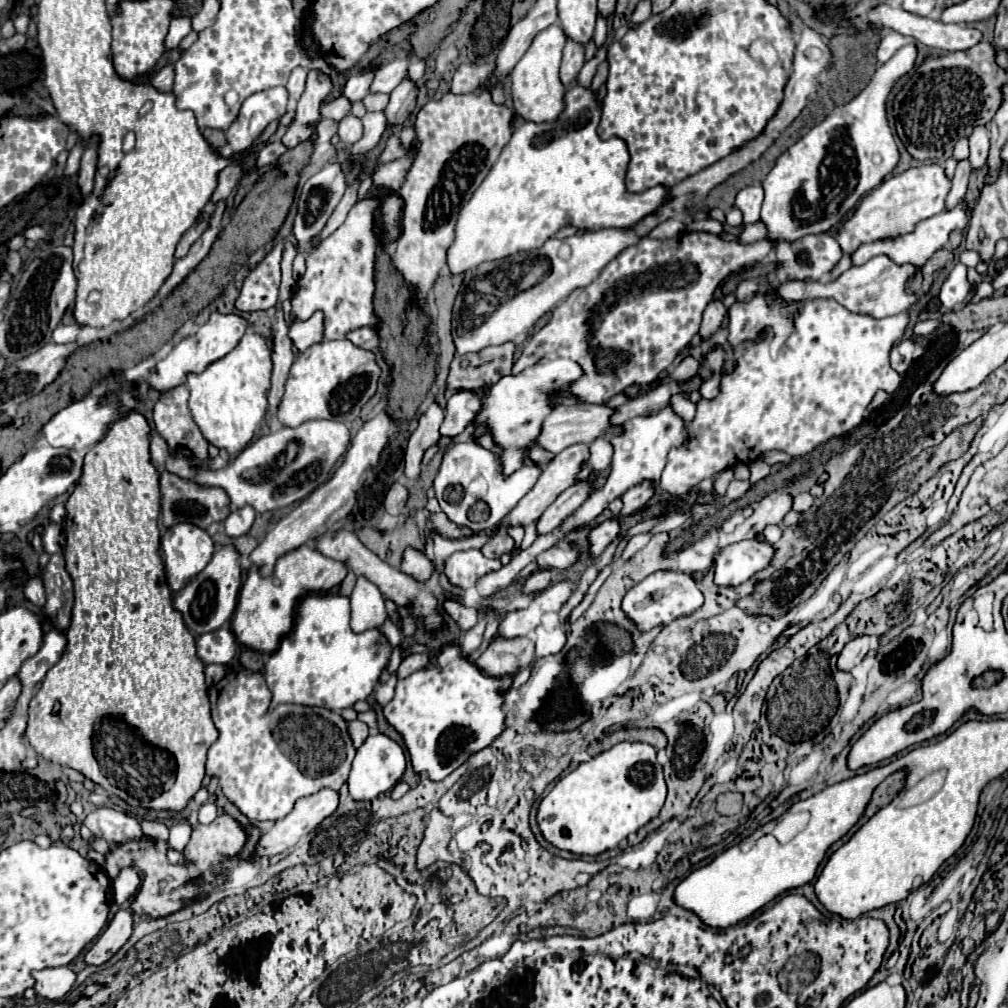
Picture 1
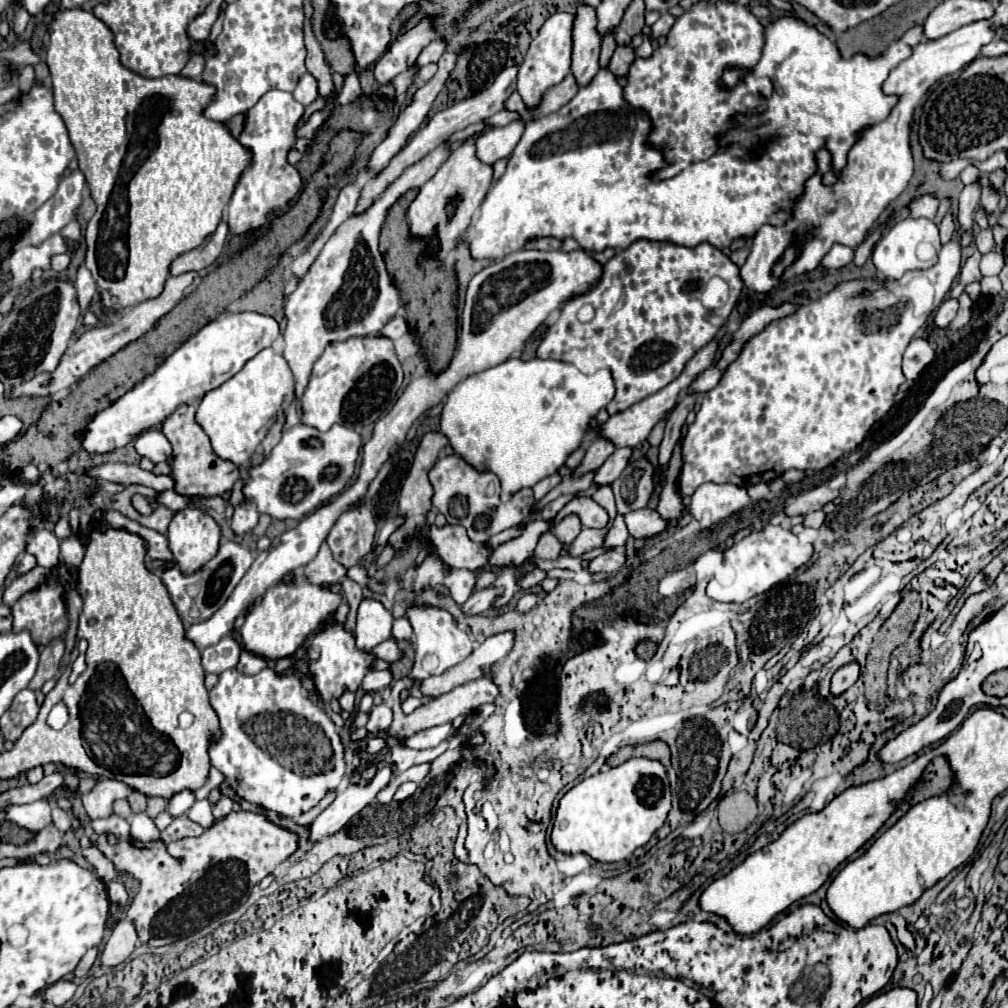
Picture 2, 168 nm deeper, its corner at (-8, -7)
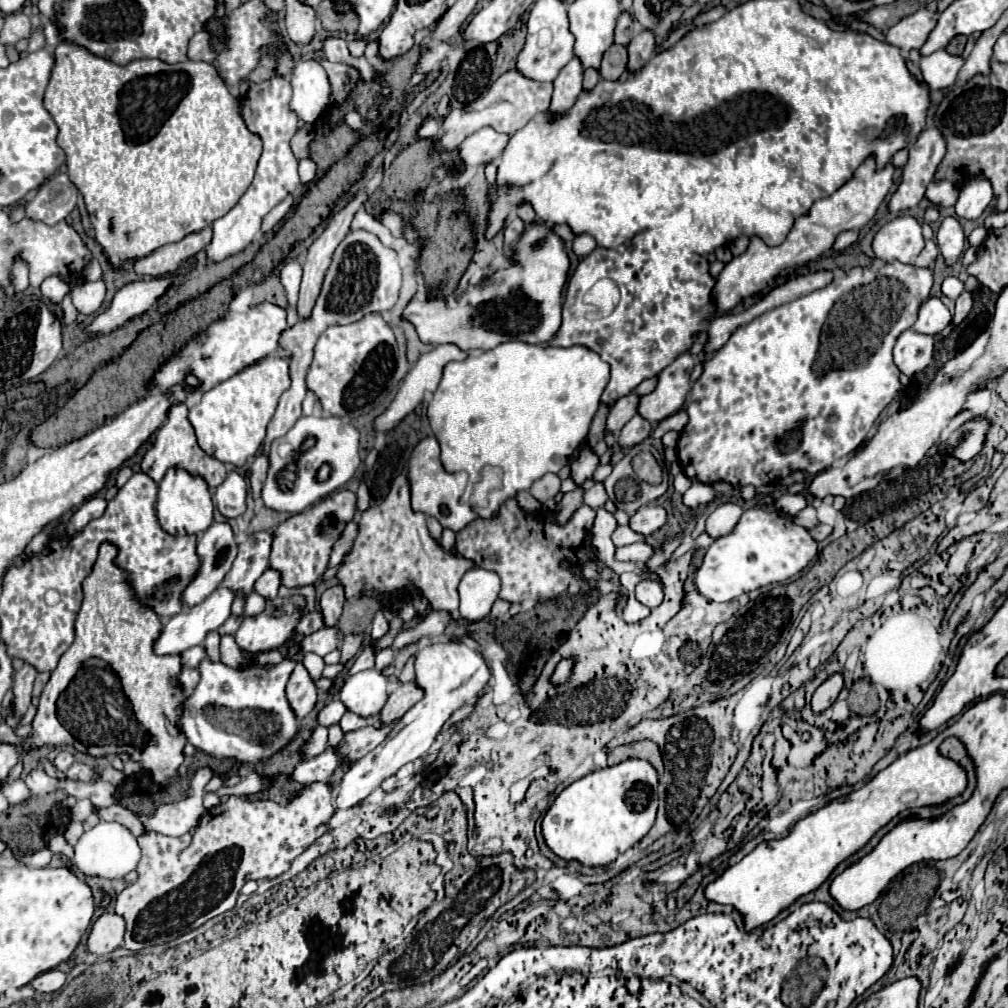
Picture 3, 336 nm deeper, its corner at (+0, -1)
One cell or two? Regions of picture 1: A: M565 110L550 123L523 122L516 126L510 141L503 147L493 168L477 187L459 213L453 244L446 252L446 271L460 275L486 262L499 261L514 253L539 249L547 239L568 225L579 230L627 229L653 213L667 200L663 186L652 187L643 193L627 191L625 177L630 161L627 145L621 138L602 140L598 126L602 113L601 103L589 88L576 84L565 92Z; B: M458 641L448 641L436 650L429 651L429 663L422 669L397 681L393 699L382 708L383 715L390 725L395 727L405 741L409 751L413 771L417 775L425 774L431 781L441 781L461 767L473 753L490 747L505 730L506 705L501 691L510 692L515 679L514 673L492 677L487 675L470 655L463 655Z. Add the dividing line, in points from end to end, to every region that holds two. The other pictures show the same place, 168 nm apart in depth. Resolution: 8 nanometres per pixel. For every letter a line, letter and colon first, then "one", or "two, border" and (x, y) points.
A: one
B: one

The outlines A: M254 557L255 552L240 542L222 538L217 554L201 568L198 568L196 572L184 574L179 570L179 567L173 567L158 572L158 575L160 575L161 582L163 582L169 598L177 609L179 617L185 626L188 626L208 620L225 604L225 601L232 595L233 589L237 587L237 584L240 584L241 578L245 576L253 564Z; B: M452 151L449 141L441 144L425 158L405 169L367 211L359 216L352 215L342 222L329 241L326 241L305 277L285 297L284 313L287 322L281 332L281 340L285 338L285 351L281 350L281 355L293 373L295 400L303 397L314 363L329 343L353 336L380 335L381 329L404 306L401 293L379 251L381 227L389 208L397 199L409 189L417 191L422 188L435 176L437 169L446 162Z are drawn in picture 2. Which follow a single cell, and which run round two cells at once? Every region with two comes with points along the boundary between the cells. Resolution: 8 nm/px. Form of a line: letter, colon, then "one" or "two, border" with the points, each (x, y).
A: one
B: one

